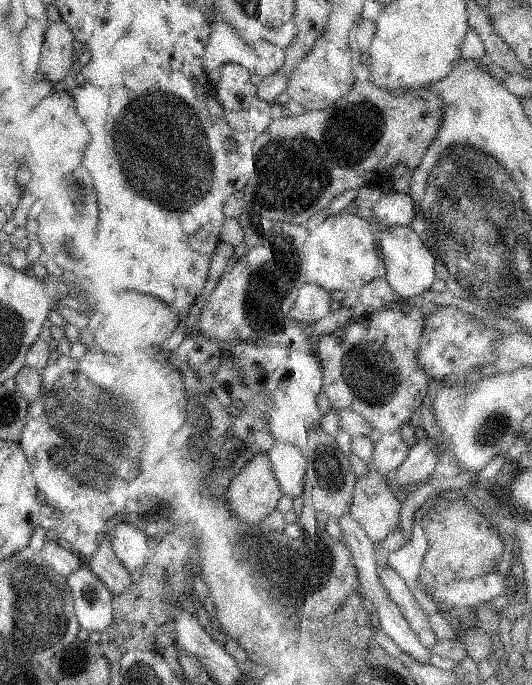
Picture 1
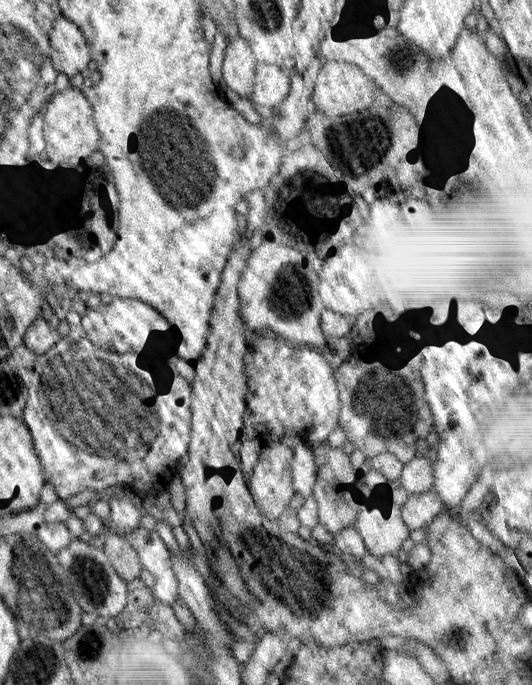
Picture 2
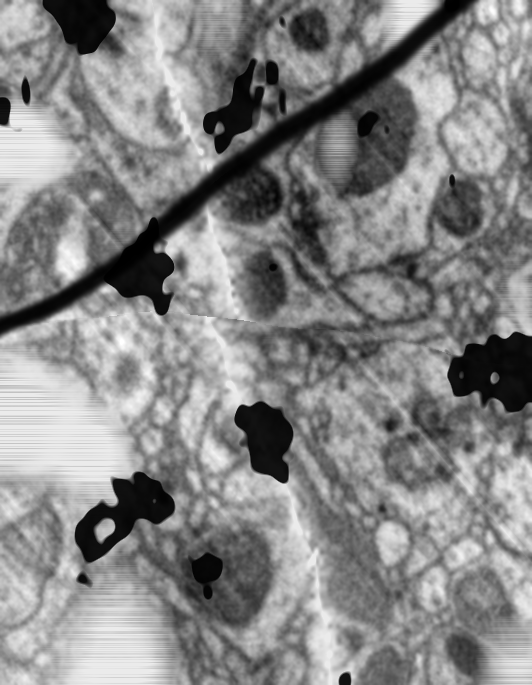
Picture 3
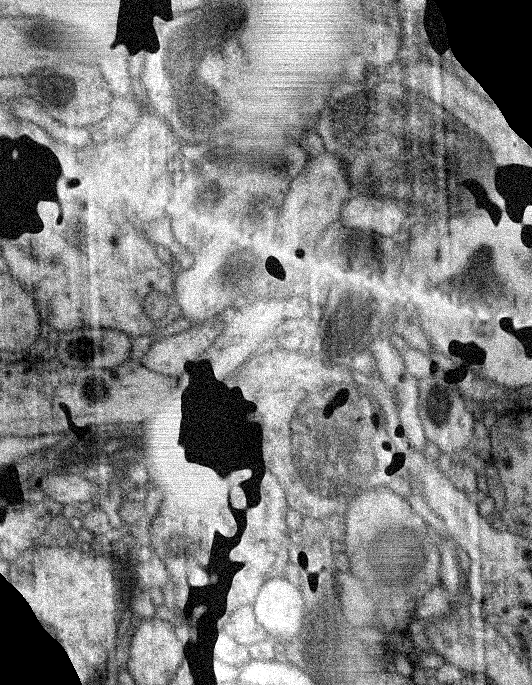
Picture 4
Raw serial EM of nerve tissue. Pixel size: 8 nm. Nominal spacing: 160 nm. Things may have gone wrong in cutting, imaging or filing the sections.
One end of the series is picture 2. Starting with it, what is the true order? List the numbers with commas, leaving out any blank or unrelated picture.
2, 1, 3, 4

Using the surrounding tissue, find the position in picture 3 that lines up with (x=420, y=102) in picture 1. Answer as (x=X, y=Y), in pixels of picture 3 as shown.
(x=130, y=130)

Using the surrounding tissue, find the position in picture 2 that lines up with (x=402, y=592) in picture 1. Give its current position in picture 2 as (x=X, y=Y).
(x=411, y=628)

